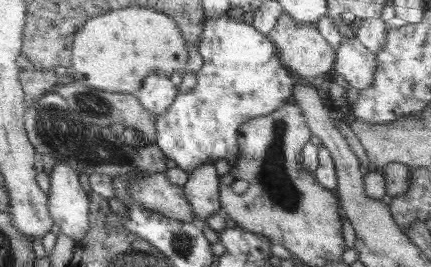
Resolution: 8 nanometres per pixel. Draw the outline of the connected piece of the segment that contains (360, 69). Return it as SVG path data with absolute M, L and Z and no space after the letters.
M356 37L342 40L341 45L335 48L334 69L351 87L364 90L373 83L377 61L376 55L359 42Z

